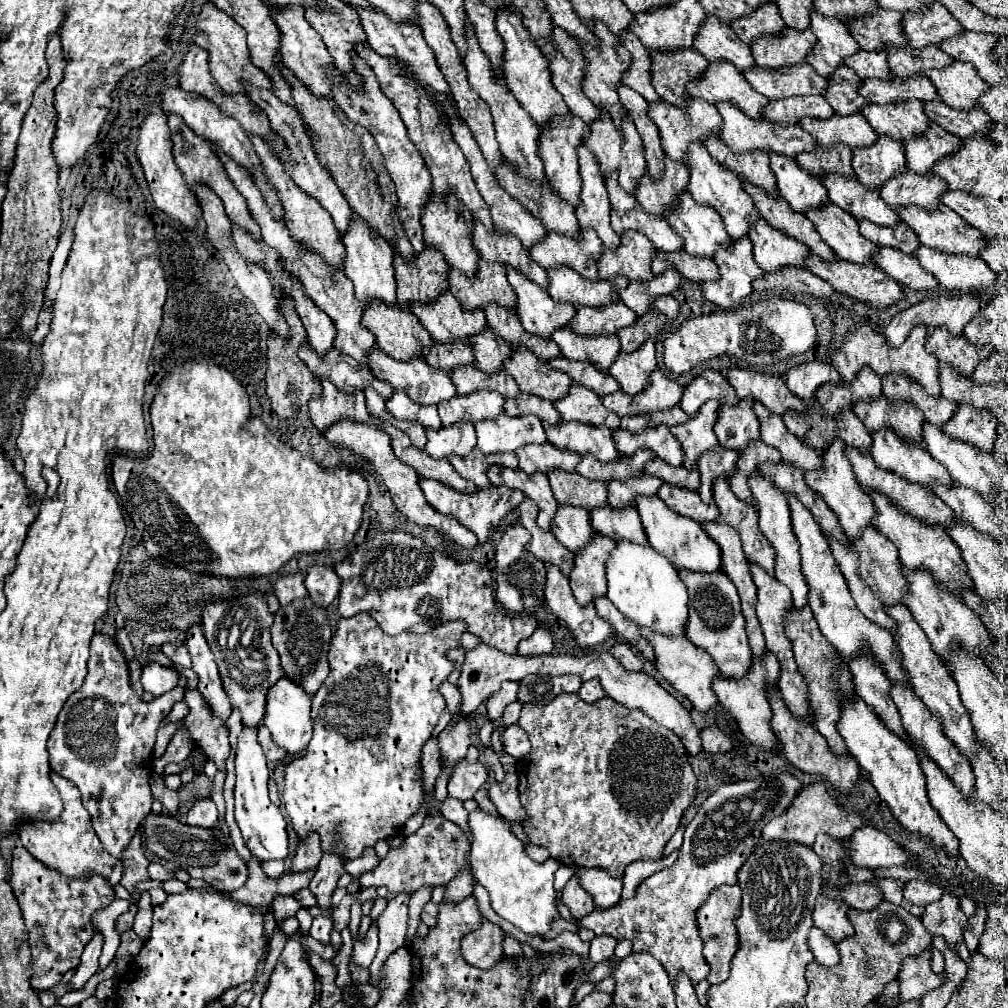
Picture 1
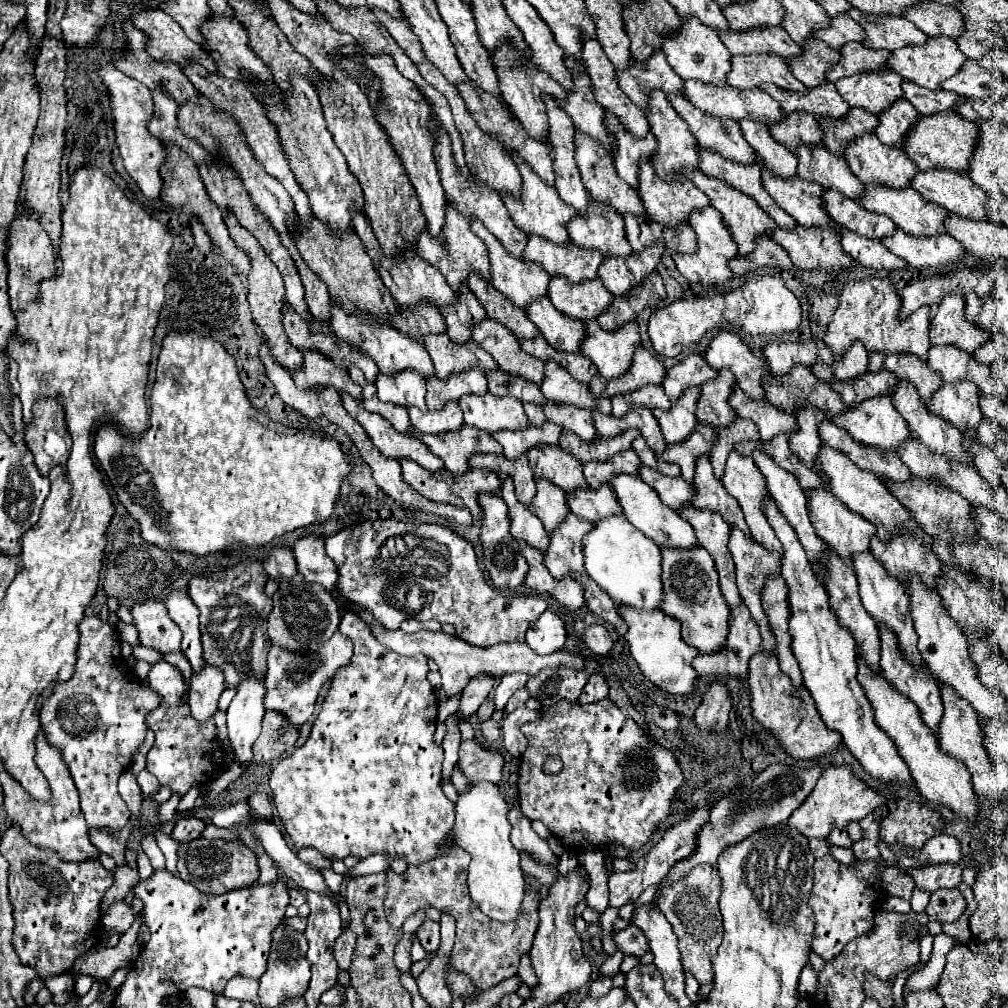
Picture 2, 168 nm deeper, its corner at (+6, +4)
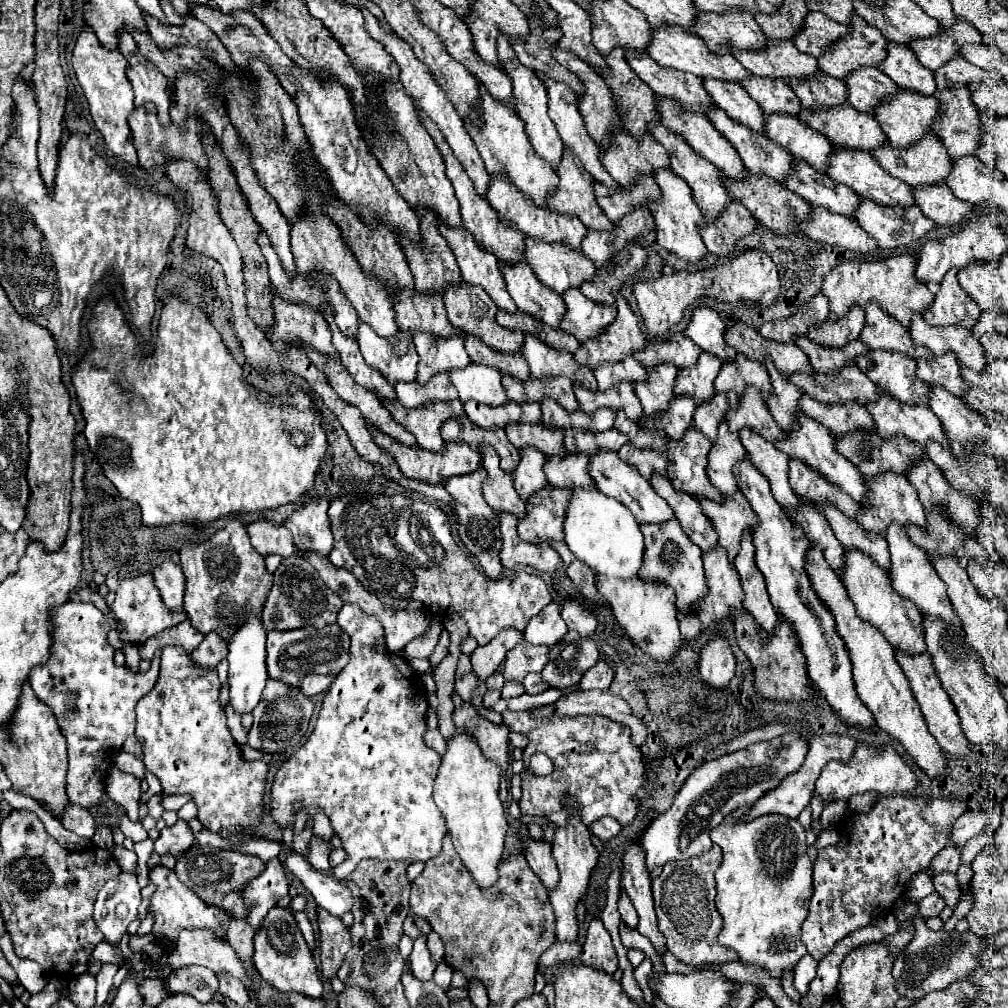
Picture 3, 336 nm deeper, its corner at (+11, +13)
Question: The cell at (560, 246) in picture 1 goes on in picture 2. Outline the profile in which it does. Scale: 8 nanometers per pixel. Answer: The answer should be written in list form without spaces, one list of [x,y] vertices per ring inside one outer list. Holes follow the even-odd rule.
[[[515,160],[519,172],[521,172],[521,196],[517,200],[513,200],[513,196],[501,196],[501,200],[505,202],[513,222],[525,232],[525,234],[539,234],[541,238],[547,238],[555,244],[567,244],[569,234],[565,224],[577,214],[575,208],[569,208],[559,196],[555,188],[549,188],[549,184],[545,184],[541,178],[537,178],[537,174],[531,168],[525,168],[525,164],[521,164],[521,160]]]

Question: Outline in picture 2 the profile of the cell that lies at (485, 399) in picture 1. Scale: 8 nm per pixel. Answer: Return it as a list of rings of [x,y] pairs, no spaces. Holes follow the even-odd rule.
[[[467,368],[441,380],[435,374],[427,380],[427,408],[437,410],[449,400],[459,400],[465,394],[485,394],[487,380],[479,368]]]

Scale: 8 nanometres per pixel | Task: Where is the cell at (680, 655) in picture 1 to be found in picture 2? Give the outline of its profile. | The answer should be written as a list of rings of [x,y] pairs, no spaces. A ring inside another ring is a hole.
[[[617,606],[617,614],[629,626],[629,630],[623,638],[629,644],[629,652],[635,658],[635,662],[639,664],[641,674],[669,694],[689,694],[693,690],[693,682],[697,678],[697,672],[691,666],[691,660],[699,652],[697,652],[697,648],[683,642],[681,624],[677,624],[677,620],[671,620],[671,616],[665,616],[665,612],[661,612],[661,610],[645,612],[645,610],[637,610],[637,608]]]

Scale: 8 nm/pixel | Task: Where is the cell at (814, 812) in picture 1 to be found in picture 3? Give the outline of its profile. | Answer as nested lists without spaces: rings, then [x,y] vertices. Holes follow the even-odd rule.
[[[856,747],[854,755],[850,761],[842,763],[842,761],[830,761],[818,781],[816,781],[816,789],[814,795],[822,797],[824,805],[844,799],[848,801],[852,795],[860,795],[866,791],[874,791],[876,795],[896,795],[896,793],[906,793],[912,791],[916,787],[916,775],[914,771],[904,763],[904,759],[892,749],[872,749],[872,747]]]

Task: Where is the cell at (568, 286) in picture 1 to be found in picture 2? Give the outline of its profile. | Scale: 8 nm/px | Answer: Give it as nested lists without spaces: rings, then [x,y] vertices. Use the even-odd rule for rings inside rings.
[[[527,236],[523,260],[541,264],[551,276],[565,276],[571,282],[581,282],[597,278],[603,256],[601,252],[585,252],[585,248],[577,248],[573,242],[561,246],[551,240],[541,240],[541,236]]]

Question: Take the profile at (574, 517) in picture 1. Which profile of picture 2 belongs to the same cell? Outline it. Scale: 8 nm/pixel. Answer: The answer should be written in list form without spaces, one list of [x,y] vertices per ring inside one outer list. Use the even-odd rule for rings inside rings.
[[[545,478],[537,480],[537,494],[535,494],[533,504],[529,508],[543,522],[543,526],[549,534],[569,514],[565,492],[561,488],[557,488],[555,484],[551,484],[549,480],[545,480]]]

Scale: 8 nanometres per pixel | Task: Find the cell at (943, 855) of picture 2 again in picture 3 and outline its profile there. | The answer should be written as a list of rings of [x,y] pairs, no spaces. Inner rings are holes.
[[[966,811],[964,815],[960,815],[950,831],[950,843],[956,847],[964,847],[964,843],[978,835],[984,827],[988,827],[990,817],[988,813],[974,813],[974,811]]]

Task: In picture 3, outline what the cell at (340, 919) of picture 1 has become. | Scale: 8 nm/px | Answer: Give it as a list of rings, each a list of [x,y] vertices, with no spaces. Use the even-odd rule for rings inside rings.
[[[317,907],[318,933],[320,933],[320,971],[324,979],[332,979],[338,973],[340,963],[352,947],[350,927],[346,927],[340,918]]]

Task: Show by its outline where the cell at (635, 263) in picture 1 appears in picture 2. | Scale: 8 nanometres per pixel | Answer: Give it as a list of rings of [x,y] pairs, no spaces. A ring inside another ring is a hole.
[[[589,200],[587,210],[569,220],[569,238],[581,248],[601,250],[605,256],[631,254],[623,216],[607,204],[597,204],[597,200]]]

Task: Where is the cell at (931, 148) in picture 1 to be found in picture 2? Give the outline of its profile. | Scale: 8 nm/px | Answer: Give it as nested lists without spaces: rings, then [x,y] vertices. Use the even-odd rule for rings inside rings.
[[[901,98],[897,104],[891,104],[885,112],[881,112],[877,124],[877,138],[887,146],[903,146],[903,138],[907,136],[909,128],[917,122],[919,112],[909,104],[909,100]]]

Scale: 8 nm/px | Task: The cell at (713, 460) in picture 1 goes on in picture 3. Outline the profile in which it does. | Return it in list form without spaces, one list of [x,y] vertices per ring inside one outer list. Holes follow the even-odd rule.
[[[678,397],[676,403],[672,403],[672,407],[668,409],[668,415],[664,415],[664,419],[644,417],[640,421],[640,427],[650,429],[650,431],[664,431],[668,439],[680,441],[686,435],[686,431],[692,427],[694,411],[696,411],[694,399]]]

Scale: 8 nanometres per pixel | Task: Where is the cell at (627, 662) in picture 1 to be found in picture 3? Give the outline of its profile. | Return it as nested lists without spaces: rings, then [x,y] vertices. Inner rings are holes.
[[[566,603],[562,619],[566,621],[570,631],[578,631],[584,637],[592,635],[596,631],[596,625],[598,625],[596,617],[590,611],[586,611],[584,607],[580,607],[578,603]]]

